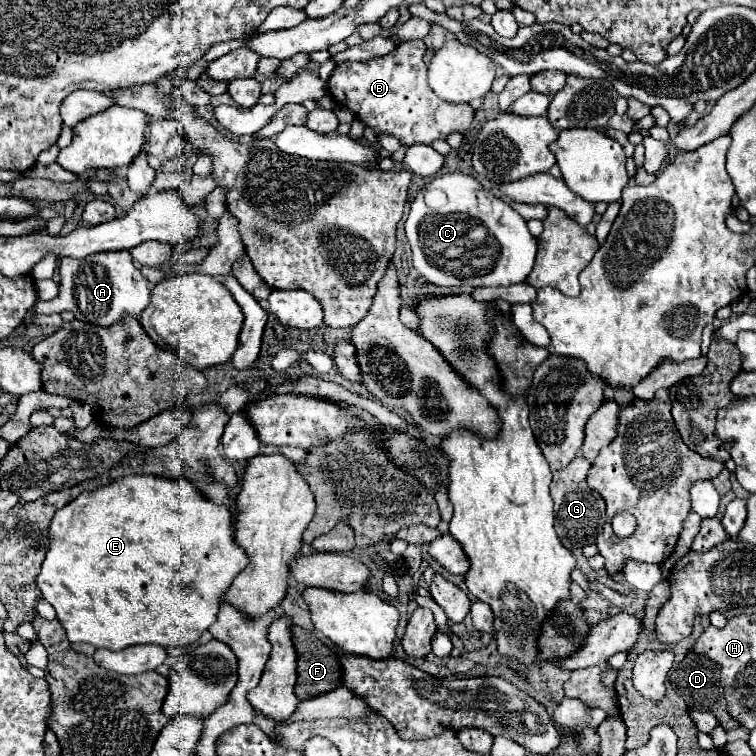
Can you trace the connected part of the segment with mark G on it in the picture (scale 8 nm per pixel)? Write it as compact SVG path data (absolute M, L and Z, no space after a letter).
M577 456L563 472L553 474L551 482L551 496L555 502L555 530L569 550L581 550L587 544L595 544L599 532L603 530L603 524L607 522L605 516L605 502L599 492L589 488L585 476L591 468L591 462L583 456Z

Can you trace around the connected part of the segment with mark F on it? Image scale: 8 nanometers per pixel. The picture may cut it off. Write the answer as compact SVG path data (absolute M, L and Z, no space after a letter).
M293 626L291 634L297 650L297 698L309 700L315 694L335 690L341 684L337 656L307 628Z

